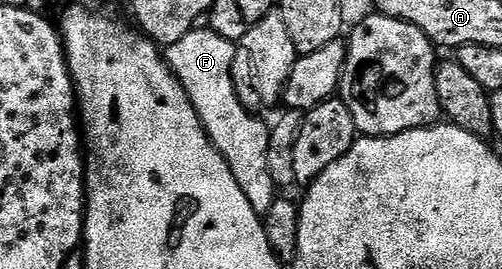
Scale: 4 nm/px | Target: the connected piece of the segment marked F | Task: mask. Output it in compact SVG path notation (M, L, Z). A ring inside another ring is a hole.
M188 31L175 45L171 45L164 52L163 58L173 71L173 76L181 82L181 87L187 93L191 105L195 105L195 113L207 133L207 137L223 153L231 173L235 173L235 181L239 181L239 189L247 193L247 201L251 201L251 209L255 213L265 216L267 209L279 198L276 185L271 181L271 173L267 169L267 149L269 148L270 124L264 123L264 118L258 117L254 112L249 111L239 101L237 90L233 84L233 62L237 48L234 43L219 37L214 31Z

